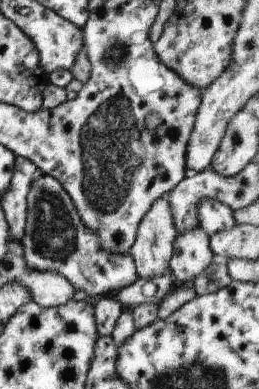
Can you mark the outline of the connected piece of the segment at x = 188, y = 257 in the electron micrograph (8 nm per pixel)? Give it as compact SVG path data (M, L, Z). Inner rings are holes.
M196 226L177 235L173 243L169 271L183 284L186 281L191 284L214 260L216 255L211 250L209 235L200 226Z

